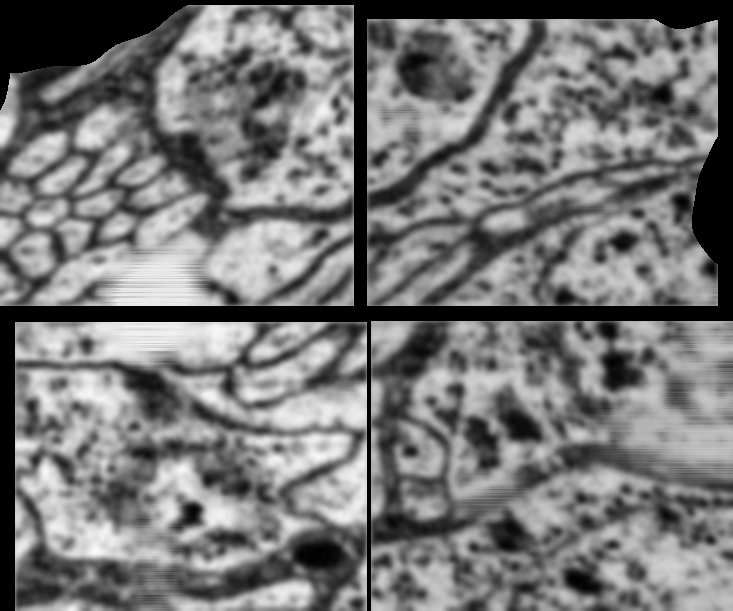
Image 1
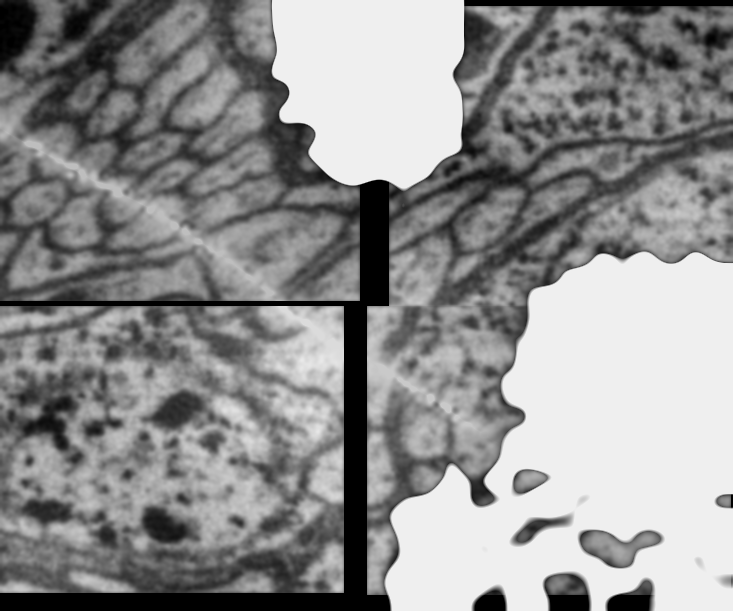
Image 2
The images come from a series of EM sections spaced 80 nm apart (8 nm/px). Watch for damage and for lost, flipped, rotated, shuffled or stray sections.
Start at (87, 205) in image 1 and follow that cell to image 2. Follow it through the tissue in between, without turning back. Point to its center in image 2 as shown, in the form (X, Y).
(147, 153)

